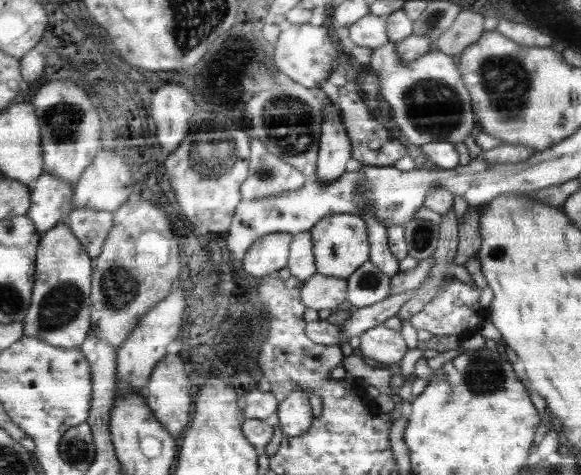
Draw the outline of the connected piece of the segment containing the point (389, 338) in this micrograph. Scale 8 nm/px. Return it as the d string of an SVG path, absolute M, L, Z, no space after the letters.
M383 324L366 330L359 340L363 357L375 360L380 366L401 362L409 348L401 332Z

